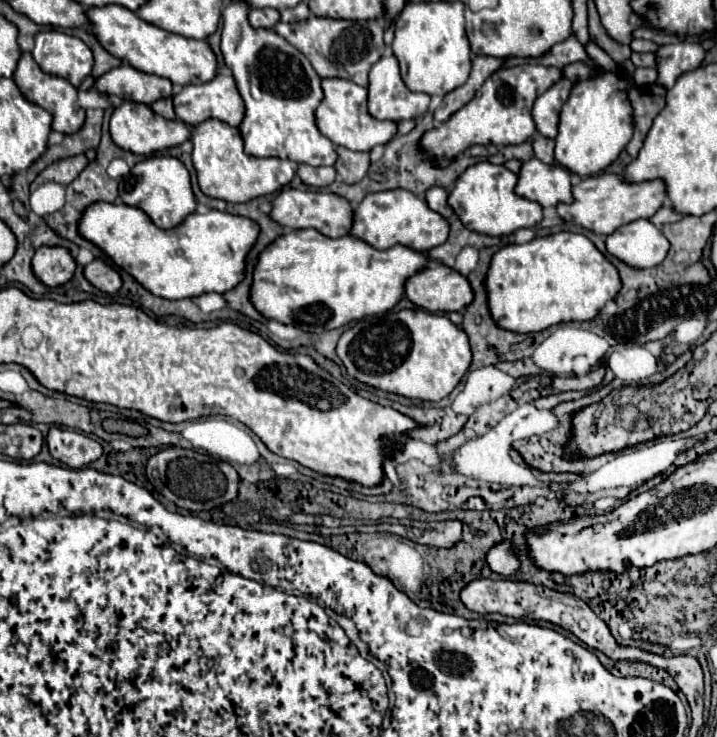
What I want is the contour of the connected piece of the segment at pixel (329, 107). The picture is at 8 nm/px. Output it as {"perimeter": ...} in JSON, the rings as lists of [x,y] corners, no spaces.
{"perimeter":[[[322,79],[320,81],[324,99],[316,109],[316,127],[318,131],[328,137],[334,145],[348,147],[352,151],[370,151],[378,143],[388,143],[396,135],[394,121],[378,121],[368,115],[366,111],[366,89],[356,85],[350,79]]]}

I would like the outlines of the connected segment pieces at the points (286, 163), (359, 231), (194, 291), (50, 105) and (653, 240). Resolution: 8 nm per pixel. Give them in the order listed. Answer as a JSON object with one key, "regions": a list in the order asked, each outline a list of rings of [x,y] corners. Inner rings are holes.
{"regions":[[[[206,119],[200,125],[196,125],[190,141],[194,143],[192,161],[198,173],[198,185],[202,193],[208,197],[216,197],[228,203],[246,203],[254,197],[280,191],[296,175],[298,164],[290,159],[260,159],[246,155],[240,131],[218,119]]],[[[392,189],[380,193],[368,193],[362,203],[354,209],[350,235],[366,241],[374,249],[388,249],[394,245],[404,245],[412,251],[426,253],[432,247],[438,247],[446,241],[450,227],[442,215],[430,211],[426,201],[418,199],[414,193],[406,189]]],[[[98,201],[84,209],[78,221],[78,233],[100,247],[104,255],[156,297],[184,299],[234,289],[244,279],[246,253],[258,237],[258,227],[250,219],[212,209],[204,215],[192,213],[172,229],[160,229],[136,207]]],[[[22,53],[20,59],[18,59],[18,67],[14,71],[14,83],[18,85],[20,93],[30,101],[30,103],[36,103],[40,105],[42,109],[46,109],[48,113],[52,113],[54,121],[52,121],[52,129],[54,131],[60,131],[64,135],[70,135],[70,133],[76,133],[78,127],[82,127],[82,119],[84,119],[84,109],[78,105],[78,91],[76,87],[62,79],[62,77],[56,77],[56,75],[46,75],[34,61],[34,57],[30,53]]],[[[648,219],[622,225],[606,237],[606,251],[634,269],[656,267],[668,249],[668,239]]]]}

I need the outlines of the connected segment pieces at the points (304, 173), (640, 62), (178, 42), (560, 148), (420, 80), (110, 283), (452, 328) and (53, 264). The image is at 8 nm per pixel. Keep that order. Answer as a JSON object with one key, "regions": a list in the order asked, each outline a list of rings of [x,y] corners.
{"regions":[[[[300,165],[298,167],[298,177],[302,179],[304,185],[310,187],[326,187],[334,181],[336,171],[334,167],[310,167],[310,165]]],[[[632,53],[630,61],[636,67],[656,67],[656,57],[654,53]]],[[[104,5],[86,9],[86,17],[90,27],[98,39],[98,43],[110,51],[120,61],[126,61],[138,71],[152,73],[158,77],[170,79],[174,85],[190,85],[190,83],[206,83],[216,75],[216,55],[212,53],[206,41],[186,39],[182,35],[170,35],[160,27],[154,27],[142,21],[134,11],[122,5]]],[[[600,73],[596,79],[574,85],[568,101],[560,111],[554,149],[554,157],[560,165],[568,167],[572,173],[590,177],[618,159],[634,131],[634,121],[630,119],[630,101],[626,99],[626,91],[630,87],[630,79],[622,73]]],[[[406,3],[394,25],[394,55],[400,63],[402,81],[410,91],[446,95],[466,83],[470,75],[470,43],[464,33],[462,3]]],[[[94,259],[90,265],[84,267],[84,277],[104,293],[116,293],[122,287],[120,275],[114,267],[106,265],[102,259]]],[[[424,309],[390,311],[354,323],[340,335],[336,355],[356,381],[422,401],[440,401],[450,395],[472,363],[466,333],[446,315]]],[[[40,247],[32,259],[32,271],[46,287],[64,285],[74,269],[76,263],[64,247]]]]}

